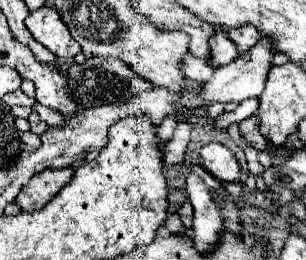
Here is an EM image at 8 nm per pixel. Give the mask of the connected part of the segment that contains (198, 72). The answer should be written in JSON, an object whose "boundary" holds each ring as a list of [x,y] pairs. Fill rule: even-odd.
{"boundary":[[[191,53],[187,59],[183,59],[183,71],[189,79],[193,79],[197,85],[203,85],[203,77],[211,77],[213,67],[209,63],[203,63],[201,59],[195,59]]]}

